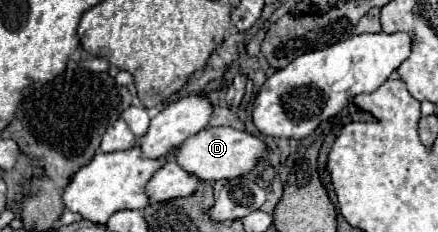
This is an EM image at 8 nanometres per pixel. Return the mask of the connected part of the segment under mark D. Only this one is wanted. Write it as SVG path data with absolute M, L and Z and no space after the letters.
M205 128L199 134L185 140L175 150L175 160L185 168L187 172L193 172L201 180L215 182L215 180L231 180L237 176L249 174L259 160L267 154L267 144L247 132L235 130L235 128Z

